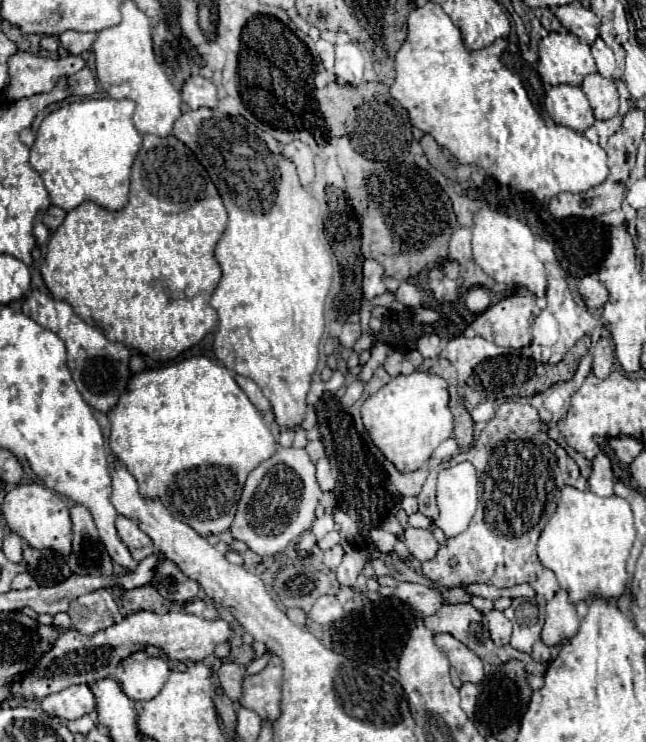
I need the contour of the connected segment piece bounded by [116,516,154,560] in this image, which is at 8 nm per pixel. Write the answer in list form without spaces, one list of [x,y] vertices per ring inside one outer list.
[[[118,516],[116,520],[116,530],[120,540],[126,544],[126,548],[132,552],[134,560],[142,560],[154,552],[152,540],[148,534],[144,534],[138,524],[126,516]]]

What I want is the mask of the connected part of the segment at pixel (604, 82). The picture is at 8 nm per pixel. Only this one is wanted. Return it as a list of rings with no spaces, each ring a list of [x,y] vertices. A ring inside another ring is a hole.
[[[596,72],[584,78],[582,90],[588,96],[596,120],[608,120],[618,114],[618,92],[614,80],[608,80]]]

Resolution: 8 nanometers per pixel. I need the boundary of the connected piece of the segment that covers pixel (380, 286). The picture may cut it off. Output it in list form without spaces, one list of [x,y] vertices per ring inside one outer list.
[[[364,260],[364,282],[362,282],[364,298],[374,298],[386,292],[384,286],[384,268],[376,260]]]

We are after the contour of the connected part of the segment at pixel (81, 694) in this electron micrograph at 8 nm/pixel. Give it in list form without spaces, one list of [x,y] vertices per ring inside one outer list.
[[[86,684],[68,686],[66,690],[50,694],[42,700],[42,710],[62,720],[76,720],[84,714],[90,714],[94,708],[96,708],[96,700]]]

